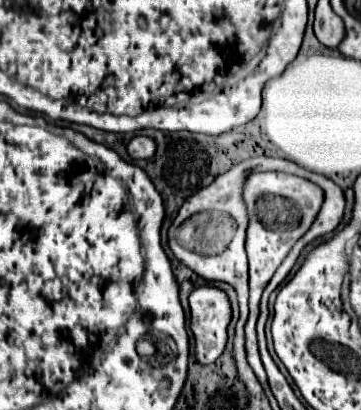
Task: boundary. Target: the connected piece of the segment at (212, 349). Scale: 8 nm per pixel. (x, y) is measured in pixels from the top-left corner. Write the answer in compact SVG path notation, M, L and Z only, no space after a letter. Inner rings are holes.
M213 285L197 287L189 295L189 305L191 333L195 339L195 359L201 365L209 365L225 349L231 305L227 295Z

